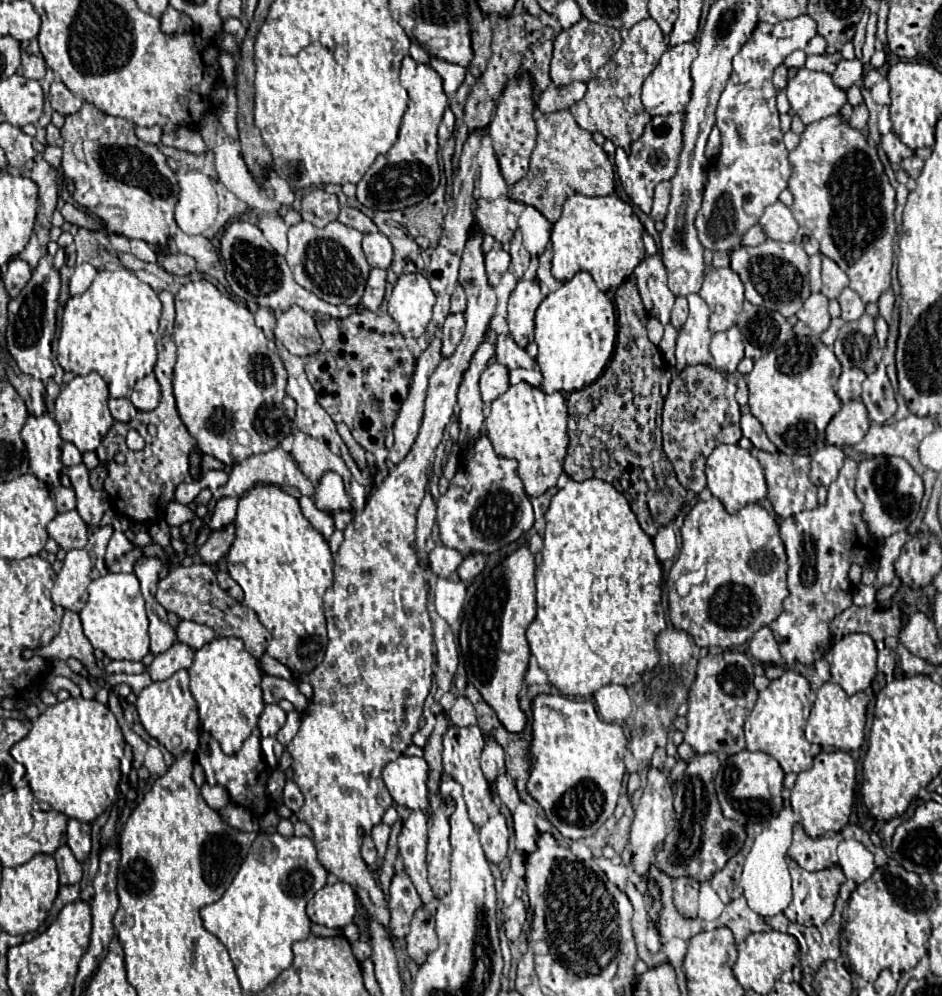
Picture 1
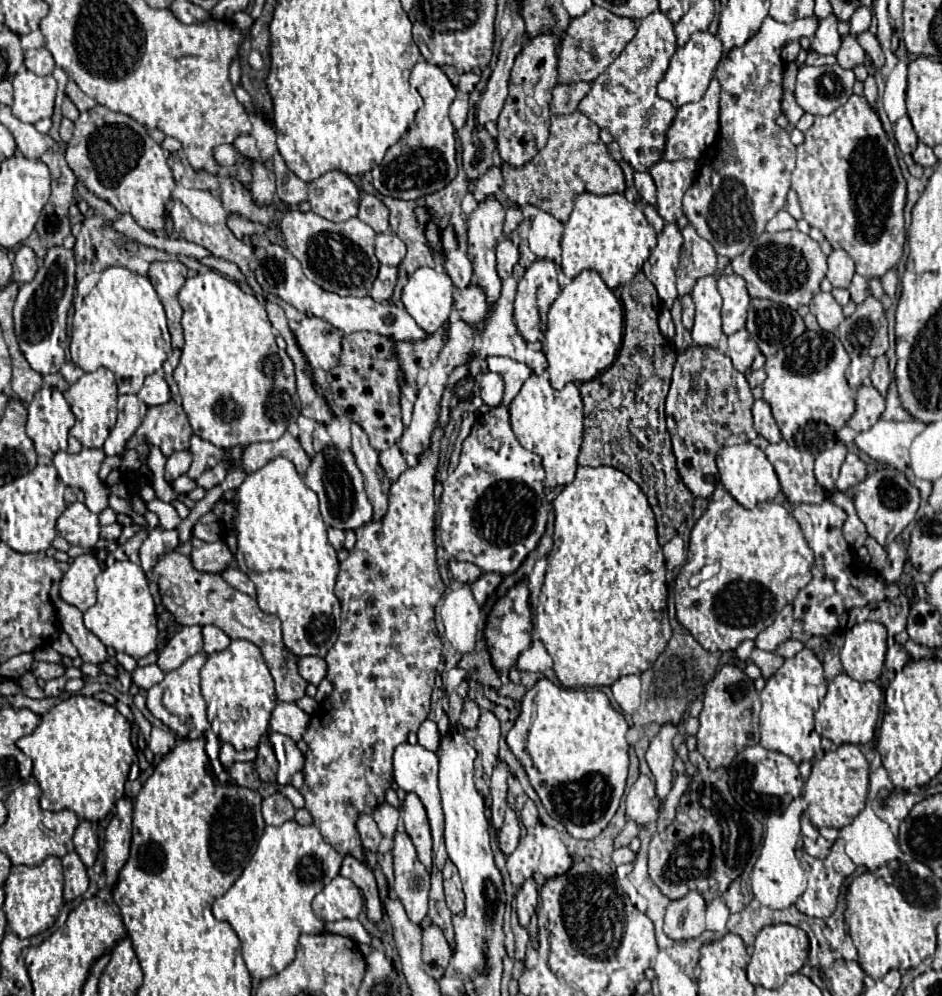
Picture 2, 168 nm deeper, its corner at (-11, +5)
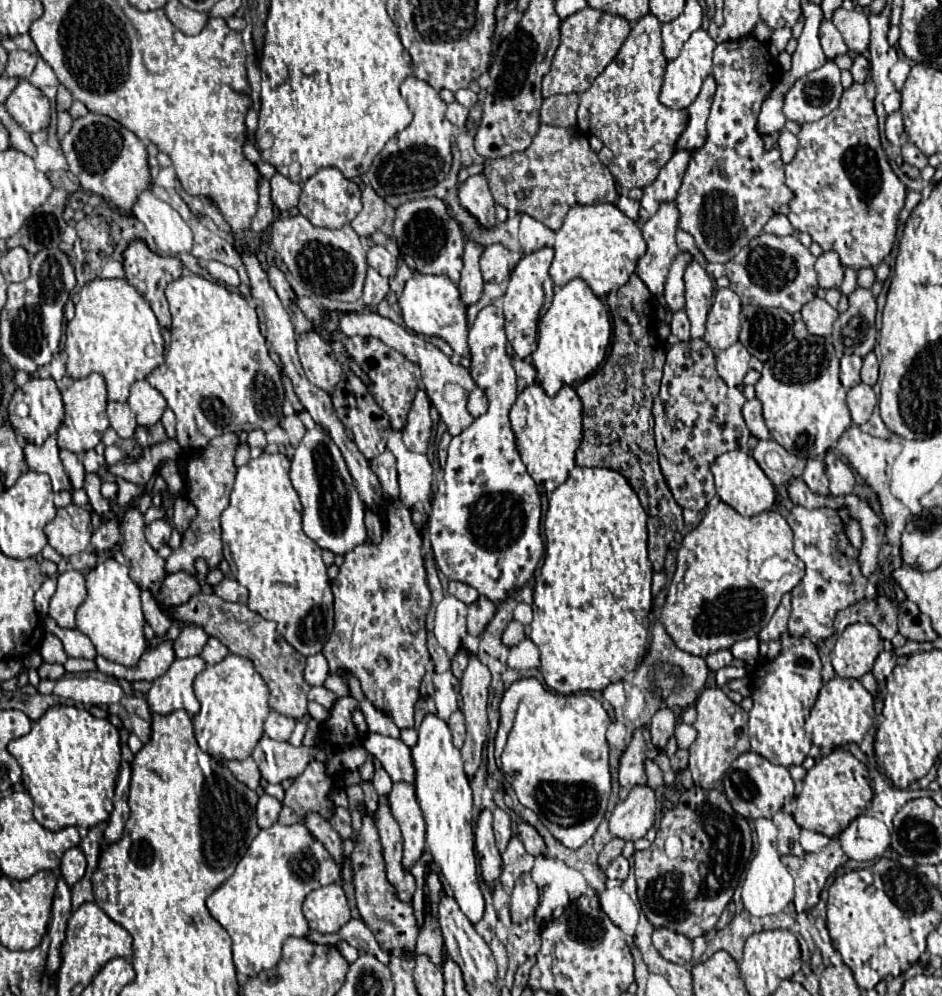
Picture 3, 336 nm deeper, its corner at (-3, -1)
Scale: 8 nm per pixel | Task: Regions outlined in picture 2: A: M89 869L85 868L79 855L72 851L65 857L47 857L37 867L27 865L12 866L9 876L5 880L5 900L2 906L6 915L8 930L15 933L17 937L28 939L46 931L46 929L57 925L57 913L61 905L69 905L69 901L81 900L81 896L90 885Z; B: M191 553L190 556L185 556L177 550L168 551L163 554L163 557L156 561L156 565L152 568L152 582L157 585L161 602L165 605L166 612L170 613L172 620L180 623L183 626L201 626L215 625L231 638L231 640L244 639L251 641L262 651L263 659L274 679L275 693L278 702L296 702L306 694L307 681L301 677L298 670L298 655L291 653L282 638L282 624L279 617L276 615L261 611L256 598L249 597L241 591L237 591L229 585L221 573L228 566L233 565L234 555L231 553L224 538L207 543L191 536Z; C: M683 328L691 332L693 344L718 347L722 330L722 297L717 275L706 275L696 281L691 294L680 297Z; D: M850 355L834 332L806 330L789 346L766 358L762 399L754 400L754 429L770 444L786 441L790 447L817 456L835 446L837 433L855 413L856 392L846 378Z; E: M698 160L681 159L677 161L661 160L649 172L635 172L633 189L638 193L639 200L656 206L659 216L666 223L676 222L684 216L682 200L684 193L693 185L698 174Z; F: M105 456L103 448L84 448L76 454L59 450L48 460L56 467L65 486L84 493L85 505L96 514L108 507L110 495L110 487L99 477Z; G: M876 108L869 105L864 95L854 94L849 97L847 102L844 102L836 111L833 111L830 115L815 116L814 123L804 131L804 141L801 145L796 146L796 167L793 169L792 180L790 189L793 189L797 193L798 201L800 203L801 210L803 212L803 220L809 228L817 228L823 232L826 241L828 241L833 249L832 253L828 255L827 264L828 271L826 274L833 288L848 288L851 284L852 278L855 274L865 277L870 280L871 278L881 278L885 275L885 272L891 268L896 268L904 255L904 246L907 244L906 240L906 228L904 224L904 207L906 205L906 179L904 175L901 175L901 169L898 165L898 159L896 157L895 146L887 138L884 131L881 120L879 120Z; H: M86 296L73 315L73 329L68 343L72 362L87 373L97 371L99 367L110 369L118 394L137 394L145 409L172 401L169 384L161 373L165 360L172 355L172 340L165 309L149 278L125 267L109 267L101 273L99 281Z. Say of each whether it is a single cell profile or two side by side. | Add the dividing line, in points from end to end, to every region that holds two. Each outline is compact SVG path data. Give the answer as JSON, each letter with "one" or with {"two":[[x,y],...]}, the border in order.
{"A":{"two":[[61,858],[63,875],[62,897],[65,904]]},"B":{"two":[[190,556],[190,562],[198,570],[220,575]]},"C":{"two":[[690,294],[695,308],[691,331]]},"D":{"two":[[762,397],[770,406],[772,416],[778,426],[782,439]]},"E":{"two":[[649,172],[655,186],[656,205]]},"F":"one","G":{"two":[[833,249],[836,247],[842,248],[848,254],[854,264],[854,271],[856,273]]},"H":{"two":[[160,372],[155,371],[149,374],[143,380],[138,393]]}}

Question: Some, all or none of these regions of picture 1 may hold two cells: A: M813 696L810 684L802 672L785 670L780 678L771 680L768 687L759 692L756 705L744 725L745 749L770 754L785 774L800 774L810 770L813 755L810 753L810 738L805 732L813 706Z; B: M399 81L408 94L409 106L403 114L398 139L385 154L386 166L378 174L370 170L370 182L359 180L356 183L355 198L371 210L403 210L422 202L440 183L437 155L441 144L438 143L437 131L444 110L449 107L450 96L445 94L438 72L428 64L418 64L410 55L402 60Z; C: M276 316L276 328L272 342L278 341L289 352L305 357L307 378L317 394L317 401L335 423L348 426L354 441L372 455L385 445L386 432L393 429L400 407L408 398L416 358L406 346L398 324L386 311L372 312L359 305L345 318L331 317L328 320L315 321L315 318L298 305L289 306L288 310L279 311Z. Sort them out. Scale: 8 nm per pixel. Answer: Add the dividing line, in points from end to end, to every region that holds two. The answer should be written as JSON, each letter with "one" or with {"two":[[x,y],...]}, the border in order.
{"A":"one","B":"one","C":{"two":[[316,321],[315,325],[320,336],[319,348],[305,357]]}}

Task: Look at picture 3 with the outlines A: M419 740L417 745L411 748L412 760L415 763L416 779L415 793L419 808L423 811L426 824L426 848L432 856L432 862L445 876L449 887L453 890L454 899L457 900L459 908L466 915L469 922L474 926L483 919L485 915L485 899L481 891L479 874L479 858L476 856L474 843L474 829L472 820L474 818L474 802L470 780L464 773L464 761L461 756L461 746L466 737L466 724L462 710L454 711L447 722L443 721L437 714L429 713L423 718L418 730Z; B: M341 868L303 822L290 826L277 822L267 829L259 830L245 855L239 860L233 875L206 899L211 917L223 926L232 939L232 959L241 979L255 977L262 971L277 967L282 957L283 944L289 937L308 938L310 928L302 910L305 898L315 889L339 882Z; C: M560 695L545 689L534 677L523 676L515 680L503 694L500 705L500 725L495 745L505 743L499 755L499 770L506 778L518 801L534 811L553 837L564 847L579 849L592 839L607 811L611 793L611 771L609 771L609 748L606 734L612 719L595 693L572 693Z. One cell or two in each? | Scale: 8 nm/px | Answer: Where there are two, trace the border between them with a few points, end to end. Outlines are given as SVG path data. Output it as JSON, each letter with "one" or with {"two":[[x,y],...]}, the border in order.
{"A":{"two":[[447,722],[451,741],[459,748]]},"B":"one","C":"one"}

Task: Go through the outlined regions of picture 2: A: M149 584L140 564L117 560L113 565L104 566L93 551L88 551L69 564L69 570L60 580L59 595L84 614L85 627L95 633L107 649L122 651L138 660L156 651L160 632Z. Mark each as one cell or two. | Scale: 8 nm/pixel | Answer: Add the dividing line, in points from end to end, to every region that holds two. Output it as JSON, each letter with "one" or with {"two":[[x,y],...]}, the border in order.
{"A":{"two":[[103,565],[95,577],[95,602],[83,613]]}}

